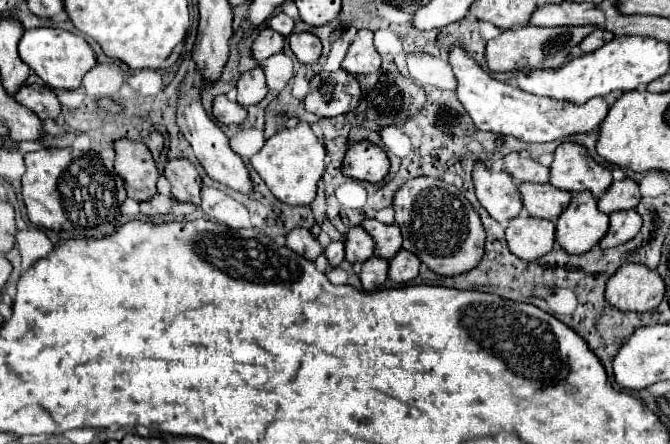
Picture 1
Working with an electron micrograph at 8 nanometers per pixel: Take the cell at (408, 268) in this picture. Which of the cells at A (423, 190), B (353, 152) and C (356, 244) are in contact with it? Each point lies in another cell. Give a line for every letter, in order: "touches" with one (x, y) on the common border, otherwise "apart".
A: touches (414, 254)
B: apart
C: apart

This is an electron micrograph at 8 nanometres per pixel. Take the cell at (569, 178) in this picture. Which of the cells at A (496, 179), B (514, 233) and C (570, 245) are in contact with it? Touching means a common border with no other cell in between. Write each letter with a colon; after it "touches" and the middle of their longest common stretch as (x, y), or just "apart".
A: apart
B: apart
C: touches (589, 191)

